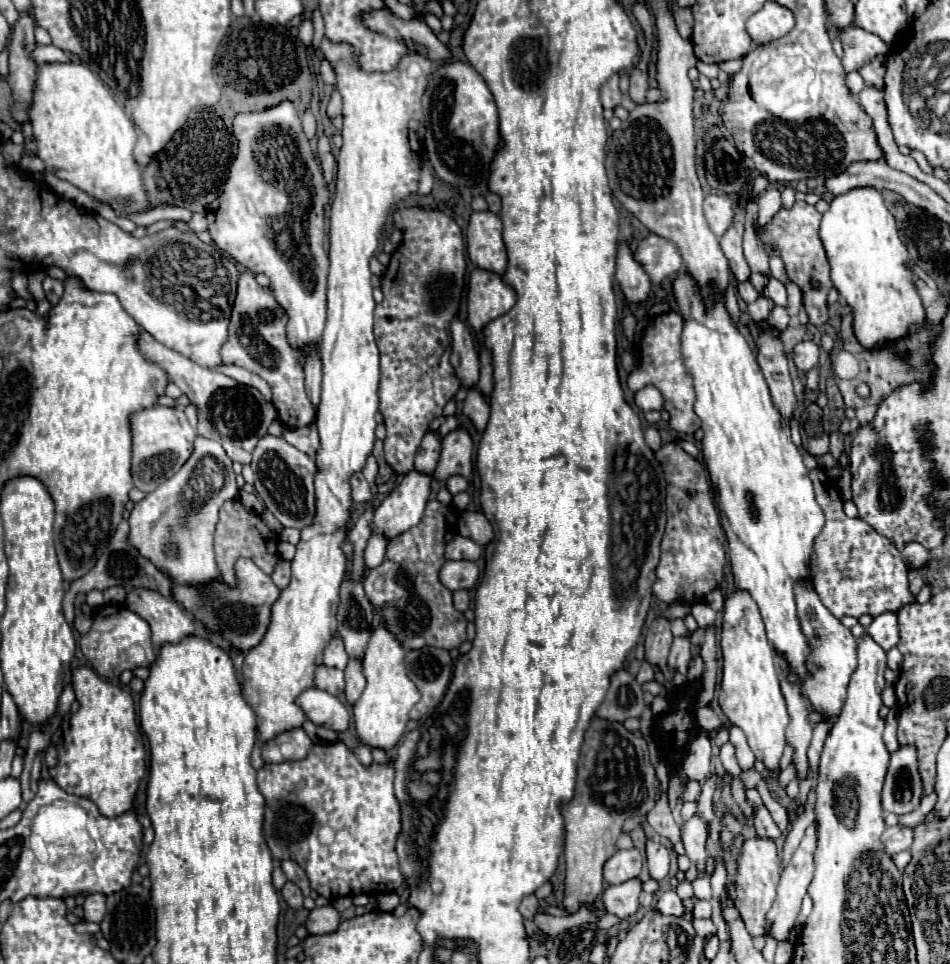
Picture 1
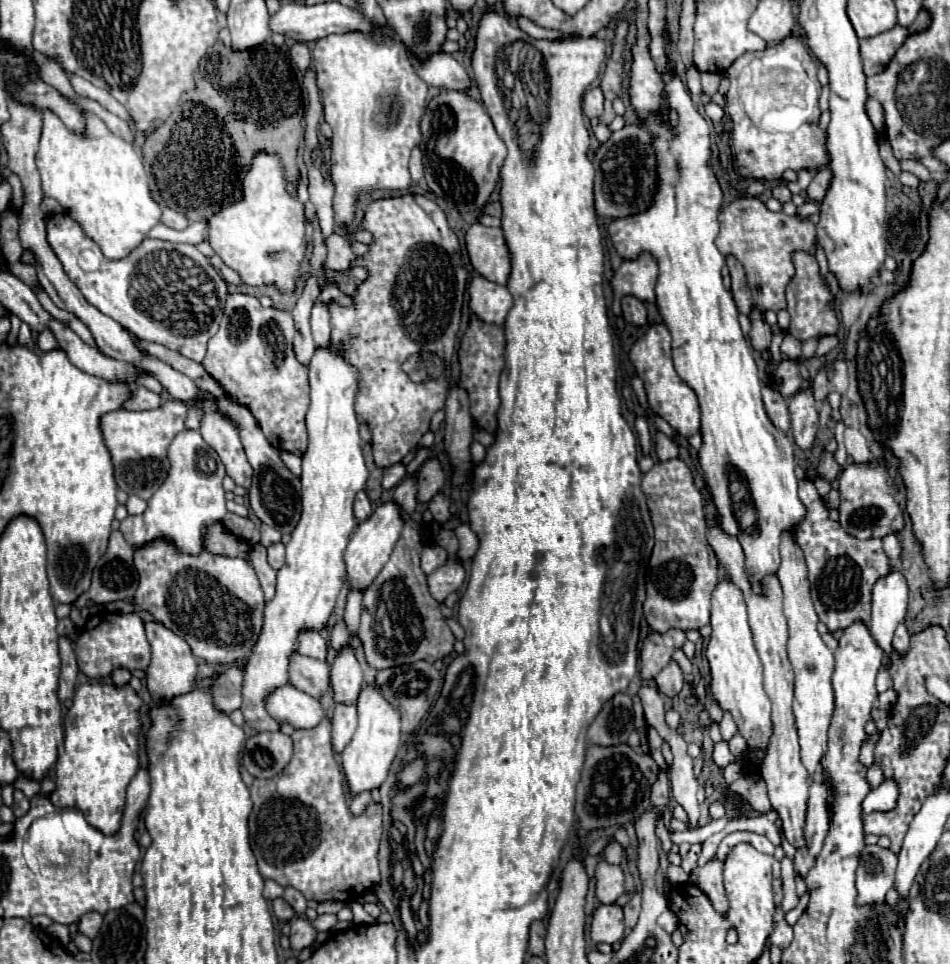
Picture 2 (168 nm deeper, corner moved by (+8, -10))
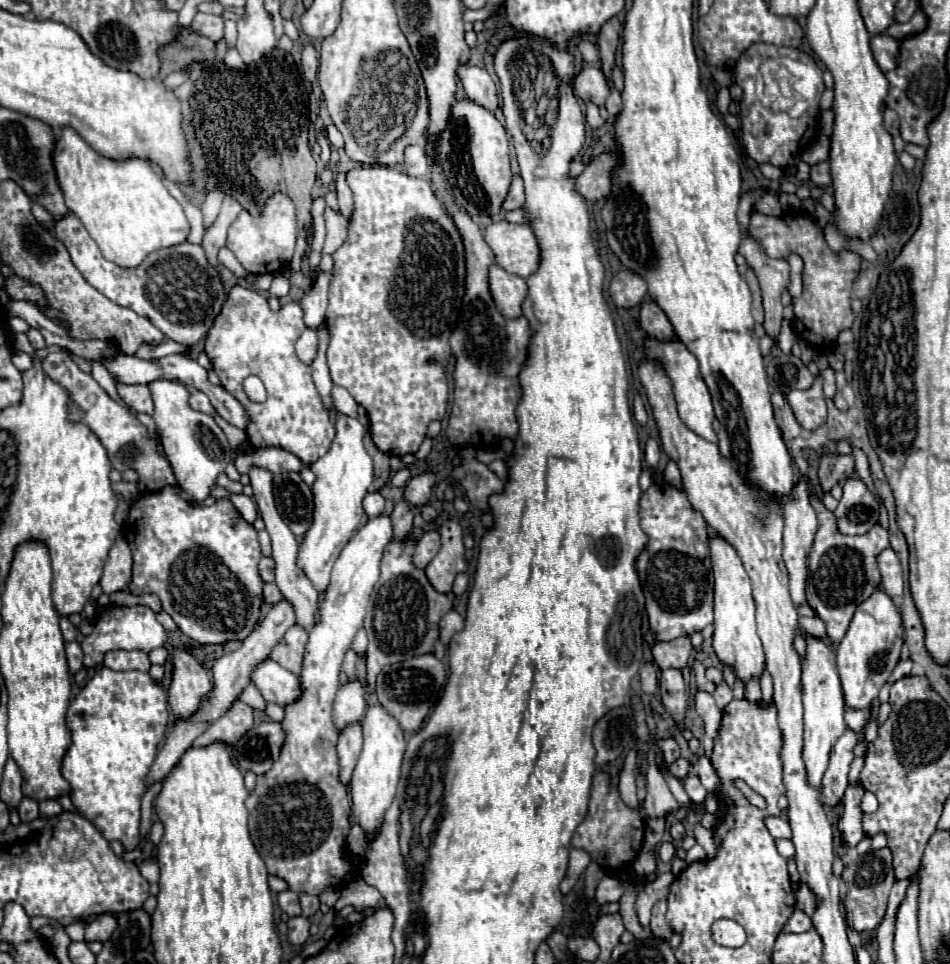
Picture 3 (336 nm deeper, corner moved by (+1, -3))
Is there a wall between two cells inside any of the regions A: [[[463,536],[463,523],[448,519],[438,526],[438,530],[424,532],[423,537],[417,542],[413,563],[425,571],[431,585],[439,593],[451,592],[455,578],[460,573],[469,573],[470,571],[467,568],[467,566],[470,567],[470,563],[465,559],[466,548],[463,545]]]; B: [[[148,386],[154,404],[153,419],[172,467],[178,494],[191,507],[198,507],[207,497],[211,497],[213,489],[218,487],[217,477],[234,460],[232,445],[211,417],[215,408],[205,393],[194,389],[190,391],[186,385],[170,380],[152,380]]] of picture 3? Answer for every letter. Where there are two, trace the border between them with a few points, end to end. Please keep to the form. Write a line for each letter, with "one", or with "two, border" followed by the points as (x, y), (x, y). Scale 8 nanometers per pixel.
A: two, border (438, 530), (441, 539), (440, 548), (424, 569)
B: two, border (190, 391), (187, 403), (195, 410), (210, 414)

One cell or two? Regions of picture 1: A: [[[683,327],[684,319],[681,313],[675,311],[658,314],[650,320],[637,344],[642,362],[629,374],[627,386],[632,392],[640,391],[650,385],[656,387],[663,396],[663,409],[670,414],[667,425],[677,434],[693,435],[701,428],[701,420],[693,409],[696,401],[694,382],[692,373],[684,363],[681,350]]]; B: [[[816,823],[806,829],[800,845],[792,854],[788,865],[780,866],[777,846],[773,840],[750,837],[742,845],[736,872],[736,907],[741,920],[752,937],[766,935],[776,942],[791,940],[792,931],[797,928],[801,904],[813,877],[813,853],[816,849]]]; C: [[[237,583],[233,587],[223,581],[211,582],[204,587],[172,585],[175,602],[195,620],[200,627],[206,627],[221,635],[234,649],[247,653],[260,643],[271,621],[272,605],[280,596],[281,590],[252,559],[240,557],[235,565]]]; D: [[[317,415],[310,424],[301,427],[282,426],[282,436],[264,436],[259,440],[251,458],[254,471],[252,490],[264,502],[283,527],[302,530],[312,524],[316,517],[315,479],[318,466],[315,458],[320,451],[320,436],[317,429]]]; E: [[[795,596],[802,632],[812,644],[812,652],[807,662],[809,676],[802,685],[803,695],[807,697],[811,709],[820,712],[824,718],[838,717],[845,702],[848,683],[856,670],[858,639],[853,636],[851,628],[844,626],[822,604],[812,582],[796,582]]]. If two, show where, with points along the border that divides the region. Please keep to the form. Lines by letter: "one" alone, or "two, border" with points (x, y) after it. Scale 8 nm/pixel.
A: one
B: two, border (782, 867), (776, 886), (775, 898), (766, 912), (766, 934)
C: one
D: two, border (281, 437), (298, 449), (314, 459)
E: one

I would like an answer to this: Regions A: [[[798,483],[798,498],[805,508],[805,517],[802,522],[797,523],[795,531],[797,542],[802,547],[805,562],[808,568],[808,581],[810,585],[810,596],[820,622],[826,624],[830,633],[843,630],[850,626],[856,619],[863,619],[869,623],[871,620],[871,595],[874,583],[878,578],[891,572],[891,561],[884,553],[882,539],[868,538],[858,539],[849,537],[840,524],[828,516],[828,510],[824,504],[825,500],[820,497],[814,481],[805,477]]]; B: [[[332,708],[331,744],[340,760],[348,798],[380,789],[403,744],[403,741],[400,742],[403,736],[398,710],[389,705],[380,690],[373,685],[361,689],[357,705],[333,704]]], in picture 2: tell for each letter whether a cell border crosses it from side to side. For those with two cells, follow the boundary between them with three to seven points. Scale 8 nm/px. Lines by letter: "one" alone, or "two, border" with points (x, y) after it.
A: one
B: two, border (357, 705), (354, 733), (339, 757)

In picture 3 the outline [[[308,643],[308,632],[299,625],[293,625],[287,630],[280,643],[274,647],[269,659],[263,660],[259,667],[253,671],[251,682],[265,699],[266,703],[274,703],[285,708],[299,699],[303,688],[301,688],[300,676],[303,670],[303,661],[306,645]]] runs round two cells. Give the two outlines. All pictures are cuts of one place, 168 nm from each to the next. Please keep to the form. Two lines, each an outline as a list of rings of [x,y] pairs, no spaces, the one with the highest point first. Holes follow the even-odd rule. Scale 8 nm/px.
[[[293,625],[287,630],[280,643],[274,647],[270,659],[300,677],[307,643],[308,632],[299,625]]]
[[[270,658],[263,660],[253,671],[251,682],[259,689],[266,703],[277,703],[283,708],[295,703],[303,691],[300,677]]]

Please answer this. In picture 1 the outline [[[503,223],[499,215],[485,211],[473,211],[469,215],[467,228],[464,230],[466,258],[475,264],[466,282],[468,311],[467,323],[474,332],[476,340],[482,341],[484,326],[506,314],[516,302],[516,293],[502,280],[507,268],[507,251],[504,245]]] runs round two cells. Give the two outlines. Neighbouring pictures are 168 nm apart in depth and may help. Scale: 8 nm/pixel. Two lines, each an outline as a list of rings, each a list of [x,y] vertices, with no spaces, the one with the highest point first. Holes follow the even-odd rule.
[[[473,211],[464,230],[466,258],[481,270],[503,275],[507,268],[507,251],[504,245],[503,223],[499,215]]]
[[[475,267],[469,277],[466,282],[467,323],[476,340],[482,341],[484,326],[514,306],[516,293],[503,282],[503,275]]]

